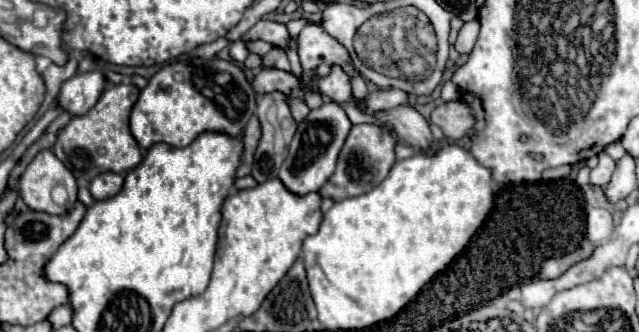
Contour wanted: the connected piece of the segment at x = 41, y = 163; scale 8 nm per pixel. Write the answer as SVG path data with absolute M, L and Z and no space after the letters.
M43 148L25 168L25 176L19 180L19 194L31 210L63 214L65 208L51 200L51 190L57 185L58 193L66 195L66 209L69 210L77 202L77 182L65 164L55 158L49 148Z

